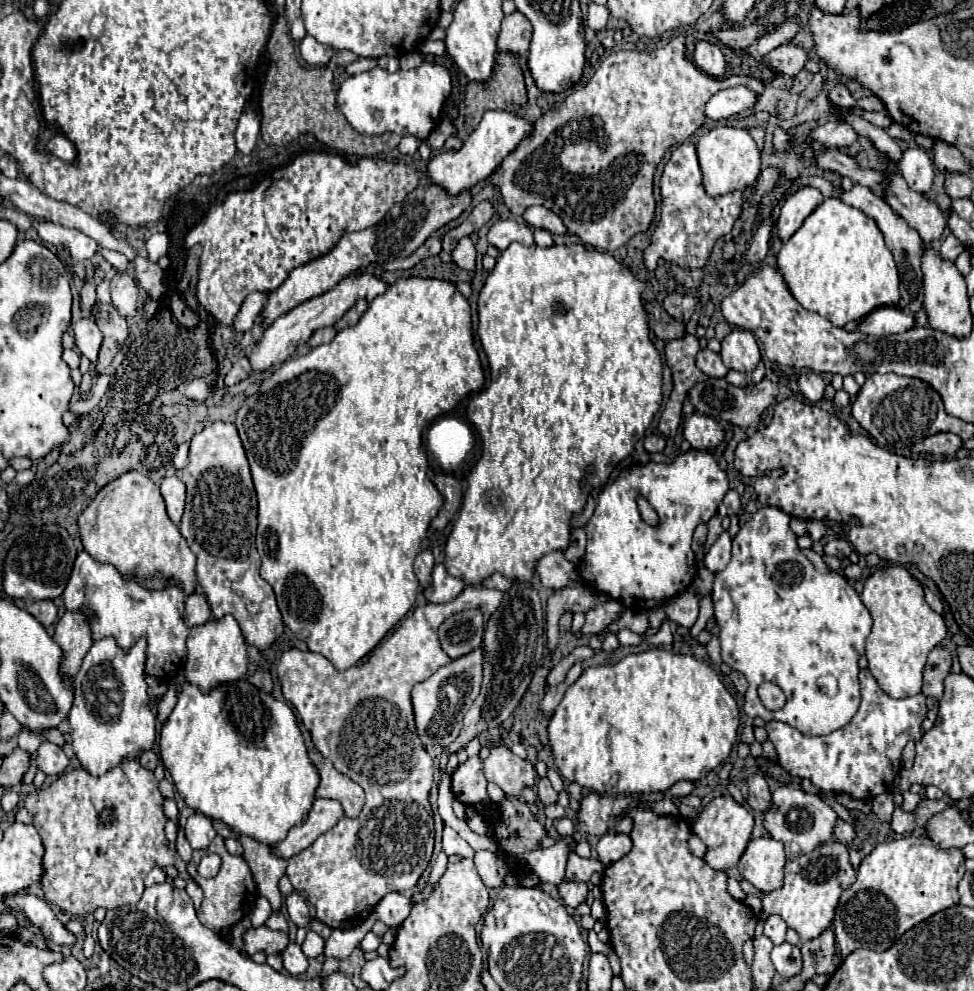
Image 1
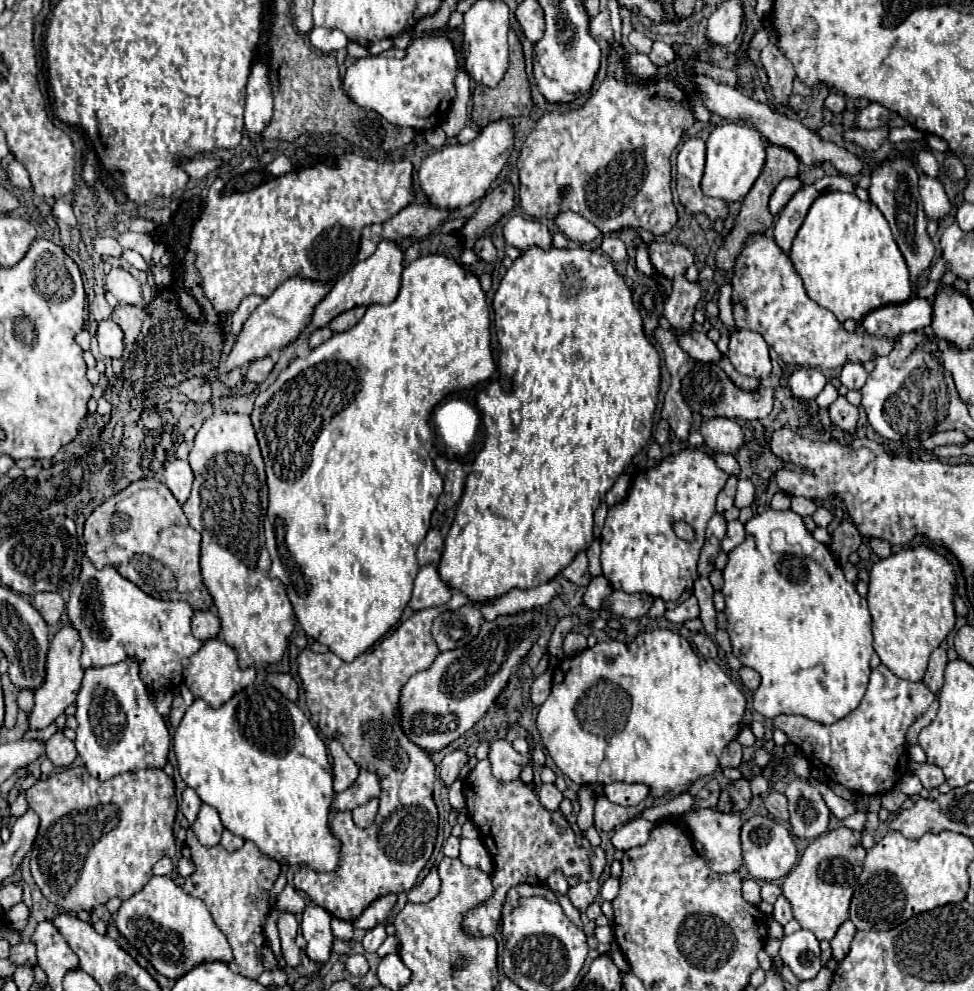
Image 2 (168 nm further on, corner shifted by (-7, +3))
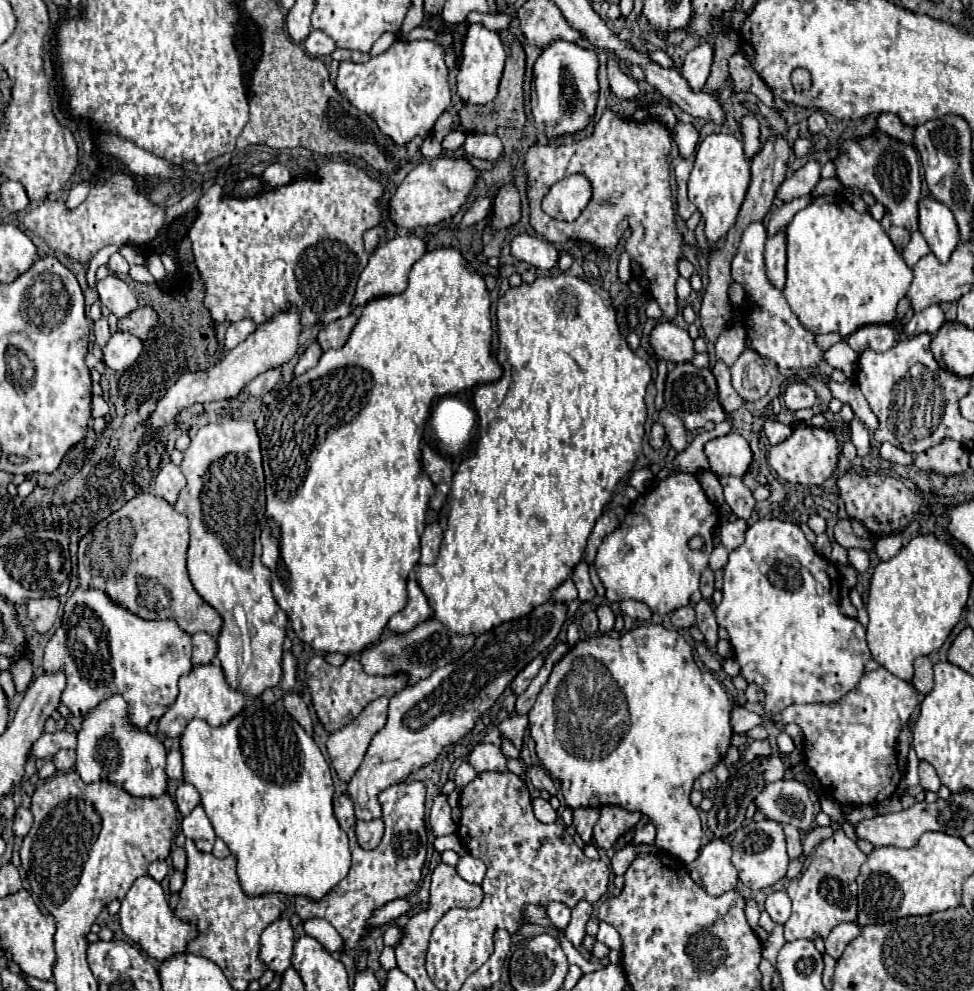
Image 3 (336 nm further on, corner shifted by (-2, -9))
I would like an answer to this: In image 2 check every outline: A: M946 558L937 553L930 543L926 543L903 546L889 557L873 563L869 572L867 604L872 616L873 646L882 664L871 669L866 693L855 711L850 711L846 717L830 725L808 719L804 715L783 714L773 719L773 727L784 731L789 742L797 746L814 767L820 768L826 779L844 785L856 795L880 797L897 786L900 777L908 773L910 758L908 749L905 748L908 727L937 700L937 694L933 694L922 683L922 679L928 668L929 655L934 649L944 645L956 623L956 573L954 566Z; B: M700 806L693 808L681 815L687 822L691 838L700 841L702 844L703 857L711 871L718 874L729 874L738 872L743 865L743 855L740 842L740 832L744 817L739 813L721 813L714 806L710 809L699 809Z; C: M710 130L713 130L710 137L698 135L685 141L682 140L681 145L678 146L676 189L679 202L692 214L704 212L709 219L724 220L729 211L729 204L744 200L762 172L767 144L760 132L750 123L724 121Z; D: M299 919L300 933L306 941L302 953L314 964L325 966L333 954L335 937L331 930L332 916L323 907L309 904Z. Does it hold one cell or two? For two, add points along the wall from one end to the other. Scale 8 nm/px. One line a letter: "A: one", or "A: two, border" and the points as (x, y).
A: two, border (882, 664), (885, 664), (901, 678), (921, 681)
B: one
C: two, border (704, 137), (704, 168), (699, 181), (699, 188), (708, 196), (721, 198), (728, 204)
D: one

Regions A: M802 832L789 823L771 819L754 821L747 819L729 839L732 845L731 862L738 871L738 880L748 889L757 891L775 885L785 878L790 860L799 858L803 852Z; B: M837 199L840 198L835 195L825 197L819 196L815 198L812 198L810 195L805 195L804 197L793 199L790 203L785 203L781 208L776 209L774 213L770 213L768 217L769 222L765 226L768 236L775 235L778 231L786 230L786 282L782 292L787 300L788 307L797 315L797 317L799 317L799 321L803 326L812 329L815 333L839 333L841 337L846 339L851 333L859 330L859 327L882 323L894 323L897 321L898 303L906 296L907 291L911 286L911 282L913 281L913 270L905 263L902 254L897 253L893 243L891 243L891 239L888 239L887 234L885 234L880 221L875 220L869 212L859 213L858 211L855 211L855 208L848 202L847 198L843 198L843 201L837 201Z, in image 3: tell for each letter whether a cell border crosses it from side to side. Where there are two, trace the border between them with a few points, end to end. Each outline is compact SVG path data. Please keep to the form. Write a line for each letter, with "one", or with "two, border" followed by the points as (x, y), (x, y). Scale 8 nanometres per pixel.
A: two, border (780, 822), (779, 826), (785, 838), (785, 850), (790, 859)
B: two, border (812, 198), (806, 206), (790, 219), (785, 228)

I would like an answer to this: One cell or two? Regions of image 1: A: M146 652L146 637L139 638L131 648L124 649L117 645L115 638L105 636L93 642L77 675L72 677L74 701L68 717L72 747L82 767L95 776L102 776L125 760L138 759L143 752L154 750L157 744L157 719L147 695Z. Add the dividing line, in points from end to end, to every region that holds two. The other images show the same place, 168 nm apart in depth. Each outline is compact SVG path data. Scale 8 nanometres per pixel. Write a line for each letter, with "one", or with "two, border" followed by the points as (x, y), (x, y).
A: one

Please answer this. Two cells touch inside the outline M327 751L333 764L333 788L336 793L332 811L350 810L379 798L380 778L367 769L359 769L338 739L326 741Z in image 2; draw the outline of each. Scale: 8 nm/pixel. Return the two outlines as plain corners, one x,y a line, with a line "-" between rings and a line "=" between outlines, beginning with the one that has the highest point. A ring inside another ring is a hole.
338,739
326,741
327,751
333,764
333,788
334,792
342,792
348,789
358,777
359,767
344,750
=
359,769
356,781
342,792
337,792
334,796
331,810
344,811
370,802
374,798
379,798
381,793
380,778
376,773
367,769

